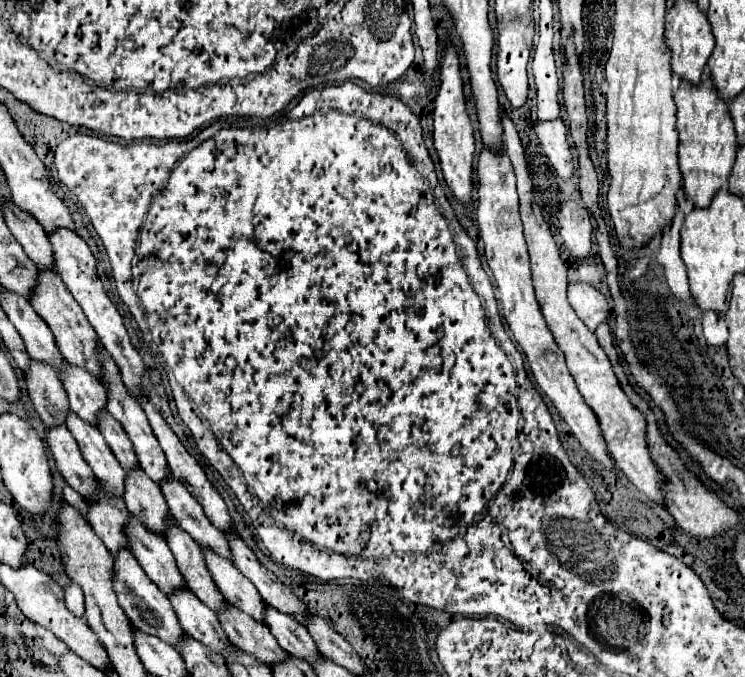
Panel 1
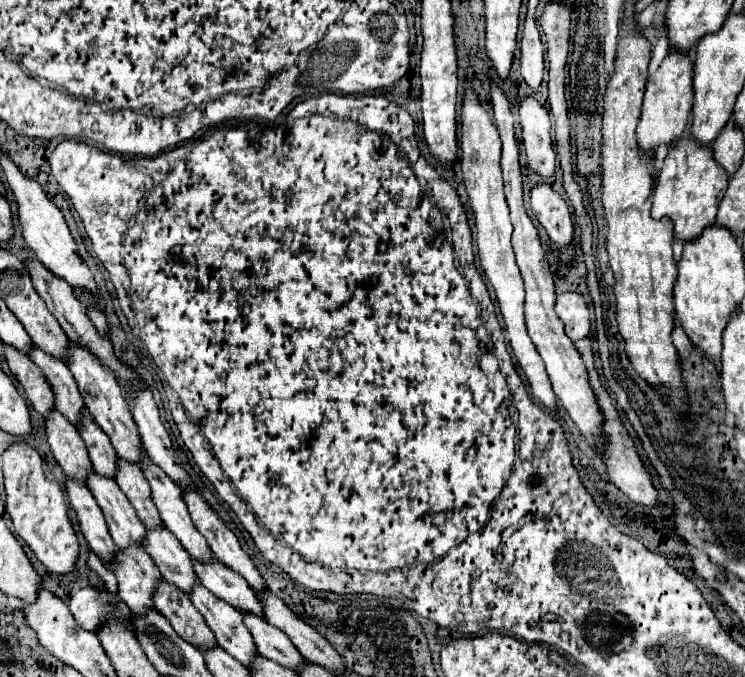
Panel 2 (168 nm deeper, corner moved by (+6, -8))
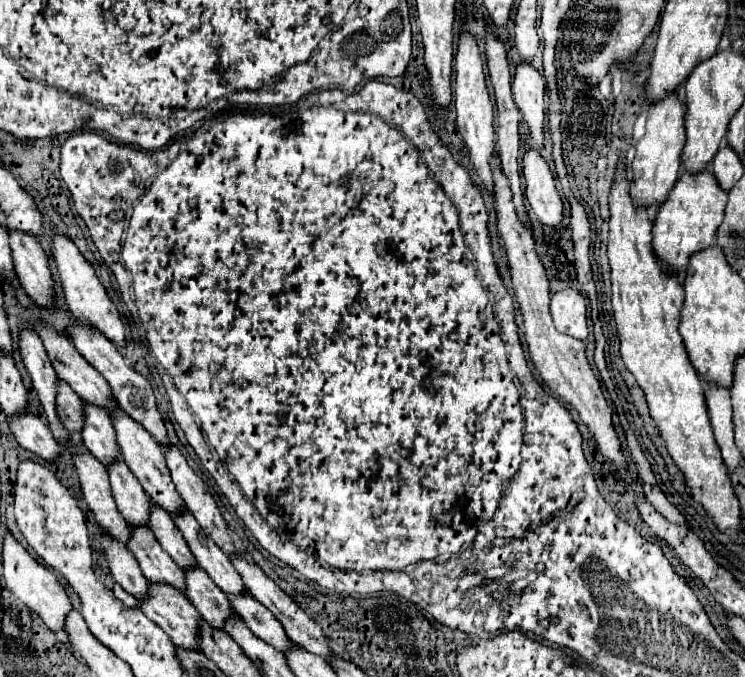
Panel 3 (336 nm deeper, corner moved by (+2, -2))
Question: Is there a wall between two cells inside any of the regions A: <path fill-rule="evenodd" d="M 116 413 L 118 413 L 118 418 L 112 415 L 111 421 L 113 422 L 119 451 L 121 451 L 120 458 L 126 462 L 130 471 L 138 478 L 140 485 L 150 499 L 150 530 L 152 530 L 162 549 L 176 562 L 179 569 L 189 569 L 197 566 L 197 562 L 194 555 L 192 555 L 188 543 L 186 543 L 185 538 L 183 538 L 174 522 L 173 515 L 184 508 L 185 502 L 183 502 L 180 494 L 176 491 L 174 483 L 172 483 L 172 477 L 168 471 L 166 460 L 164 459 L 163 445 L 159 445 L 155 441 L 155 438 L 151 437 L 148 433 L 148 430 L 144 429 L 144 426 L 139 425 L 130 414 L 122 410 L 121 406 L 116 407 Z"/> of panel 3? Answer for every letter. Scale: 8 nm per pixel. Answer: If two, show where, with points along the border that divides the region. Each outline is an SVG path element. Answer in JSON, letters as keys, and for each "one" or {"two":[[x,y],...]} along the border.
{"A":{"two":[[150,500],[161,507],[172,515]]}}

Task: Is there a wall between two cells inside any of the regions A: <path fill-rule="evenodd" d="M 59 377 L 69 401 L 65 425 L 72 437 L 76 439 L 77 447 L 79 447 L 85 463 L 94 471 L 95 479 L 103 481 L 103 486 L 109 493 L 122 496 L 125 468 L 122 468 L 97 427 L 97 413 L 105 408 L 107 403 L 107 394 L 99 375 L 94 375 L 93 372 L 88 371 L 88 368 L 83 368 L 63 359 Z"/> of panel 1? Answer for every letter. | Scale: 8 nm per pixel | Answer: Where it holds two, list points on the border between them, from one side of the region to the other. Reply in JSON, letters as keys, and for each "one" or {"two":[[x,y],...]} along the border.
{"A":{"two":[[69,409],[71,408],[81,417],[96,425]]}}

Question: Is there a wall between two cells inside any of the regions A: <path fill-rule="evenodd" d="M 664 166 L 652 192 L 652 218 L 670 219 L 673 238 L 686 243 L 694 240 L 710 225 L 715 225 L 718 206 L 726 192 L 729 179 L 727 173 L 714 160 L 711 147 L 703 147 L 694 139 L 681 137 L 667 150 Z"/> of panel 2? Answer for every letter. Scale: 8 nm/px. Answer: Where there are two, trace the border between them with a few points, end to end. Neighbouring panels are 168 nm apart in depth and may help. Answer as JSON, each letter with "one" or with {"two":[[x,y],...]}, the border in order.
{"A":"one"}

